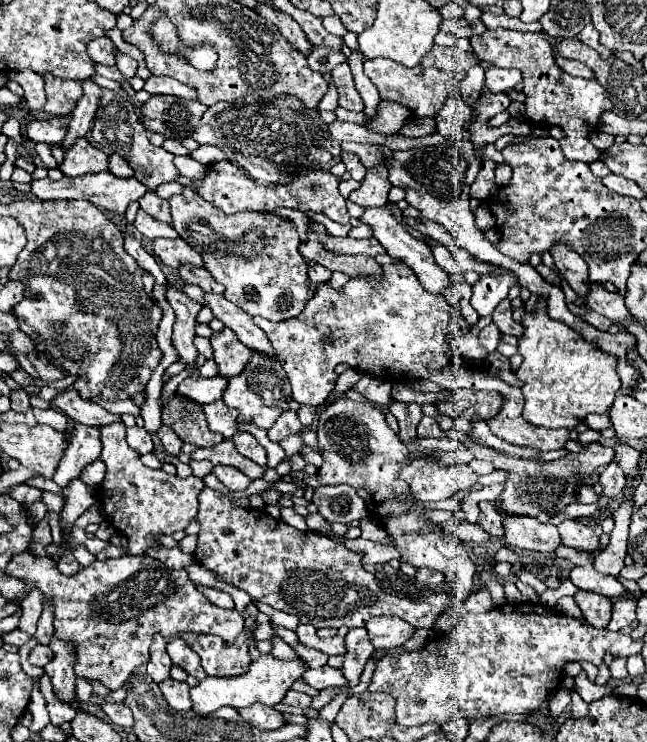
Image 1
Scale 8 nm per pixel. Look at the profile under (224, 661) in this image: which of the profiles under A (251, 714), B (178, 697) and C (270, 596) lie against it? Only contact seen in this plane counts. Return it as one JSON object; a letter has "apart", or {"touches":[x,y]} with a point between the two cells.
{"A":"apart","B":"apart","C":"apart"}

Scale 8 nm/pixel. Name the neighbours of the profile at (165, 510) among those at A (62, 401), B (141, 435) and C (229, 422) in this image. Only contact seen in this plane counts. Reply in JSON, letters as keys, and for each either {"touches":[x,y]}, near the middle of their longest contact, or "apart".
{"A":{"touches":[110,423]},"B":{"touches":[129,444]},"C":"apart"}

